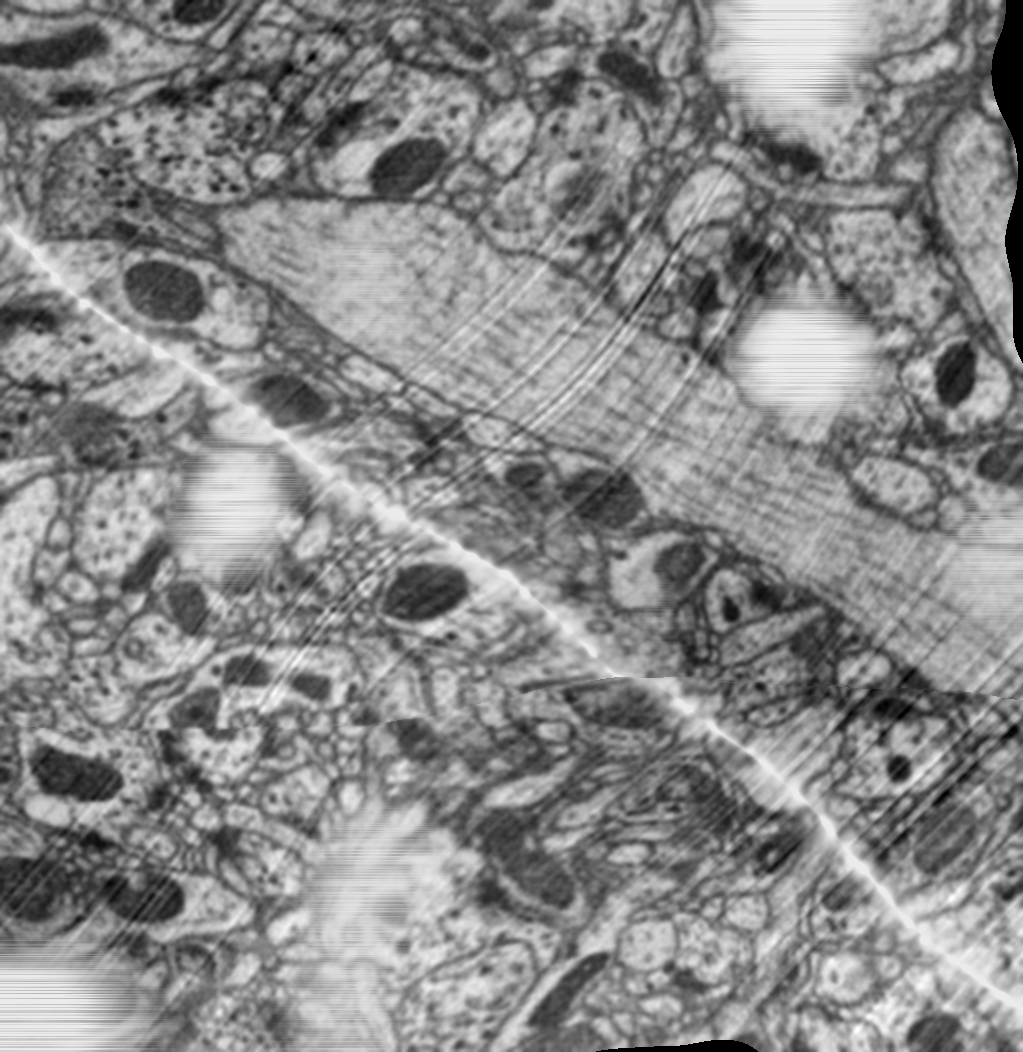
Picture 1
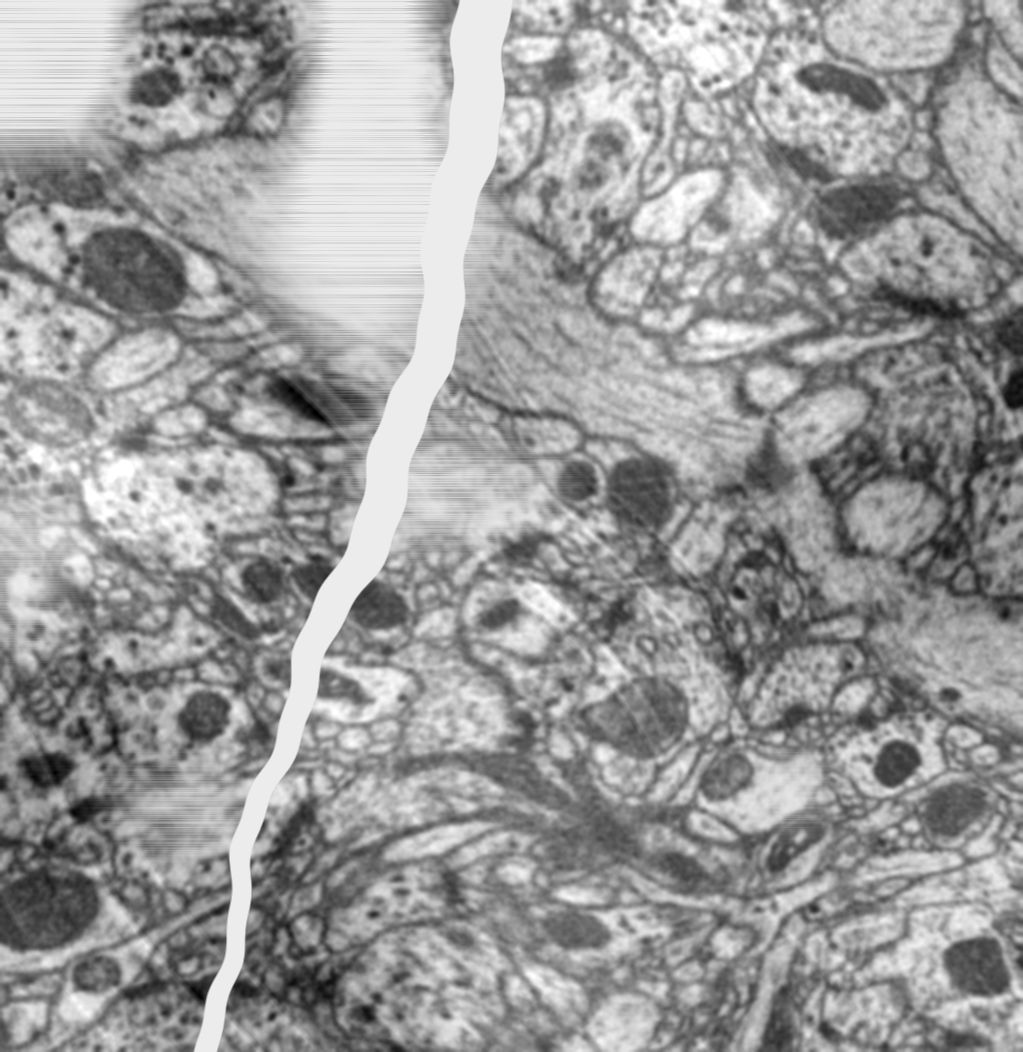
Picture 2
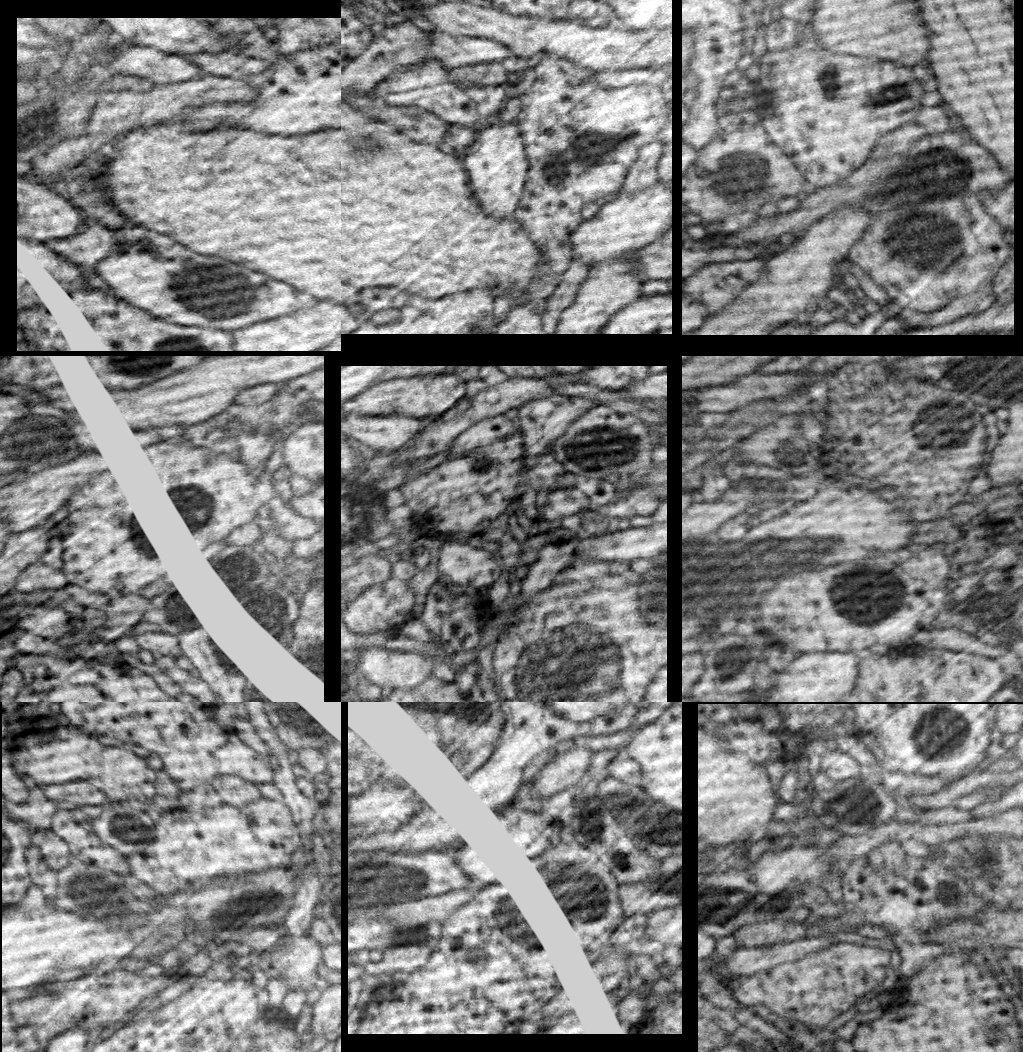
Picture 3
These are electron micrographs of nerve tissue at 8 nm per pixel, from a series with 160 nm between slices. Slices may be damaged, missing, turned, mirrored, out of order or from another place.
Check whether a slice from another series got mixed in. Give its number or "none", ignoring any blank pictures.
none

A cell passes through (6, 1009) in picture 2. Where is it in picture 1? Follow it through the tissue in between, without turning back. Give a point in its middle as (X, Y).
(154, 979)

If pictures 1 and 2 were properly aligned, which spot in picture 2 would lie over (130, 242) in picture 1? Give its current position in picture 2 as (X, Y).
(100, 210)

